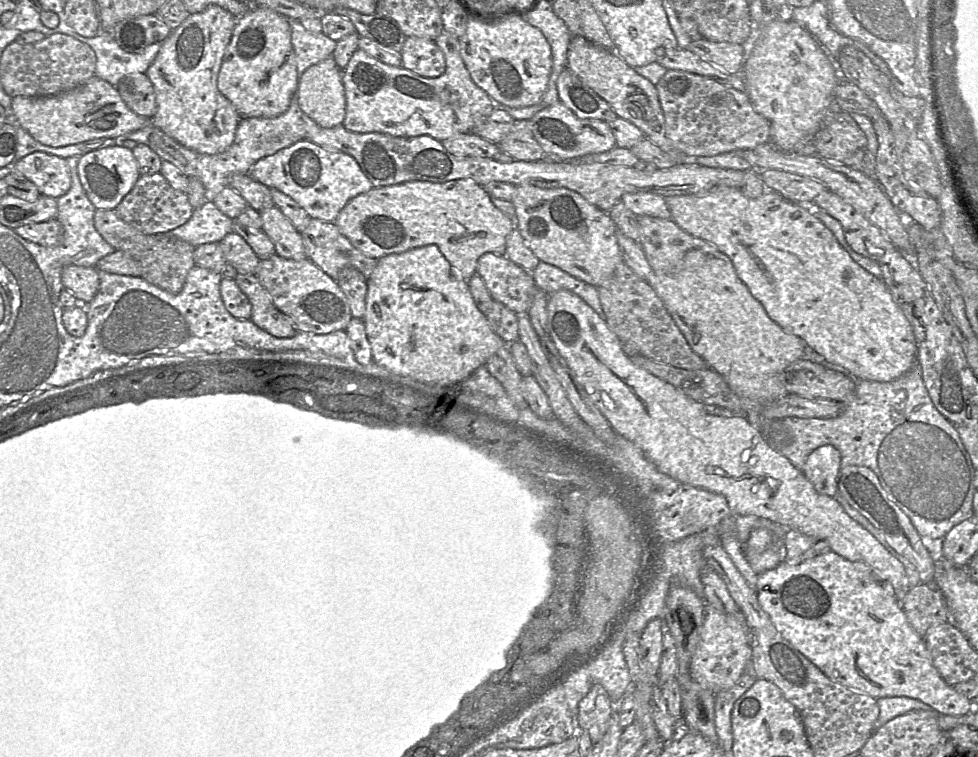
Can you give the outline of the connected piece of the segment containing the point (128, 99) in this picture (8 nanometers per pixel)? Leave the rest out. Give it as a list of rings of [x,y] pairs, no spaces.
[[[145,73],[125,75],[116,88],[122,100],[134,113],[148,118],[156,113],[155,89]]]

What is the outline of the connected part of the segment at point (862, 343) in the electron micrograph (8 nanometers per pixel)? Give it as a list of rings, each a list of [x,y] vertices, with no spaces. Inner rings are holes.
[[[728,186],[716,187],[703,195],[671,196],[665,200],[671,214],[670,219],[685,232],[707,241],[724,253],[733,263],[738,277],[747,286],[751,294],[762,304],[769,317],[786,332],[802,339],[807,347],[821,354],[827,362],[845,368],[848,374],[855,379],[877,382],[895,380],[917,364],[918,347],[912,325],[901,307],[894,301],[884,281],[863,269],[851,258],[810,206],[786,200],[779,193],[772,190],[767,190],[760,197],[752,199],[746,197],[741,189]]]

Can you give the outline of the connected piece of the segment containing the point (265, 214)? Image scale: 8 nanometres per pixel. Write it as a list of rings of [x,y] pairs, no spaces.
[[[276,206],[263,210],[259,214],[262,230],[272,241],[276,254],[295,261],[307,259],[300,232]]]

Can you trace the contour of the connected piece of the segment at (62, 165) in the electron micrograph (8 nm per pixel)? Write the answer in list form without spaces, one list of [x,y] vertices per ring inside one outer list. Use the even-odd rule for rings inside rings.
[[[41,151],[33,152],[14,164],[14,171],[33,182],[41,195],[57,199],[71,187],[67,160]]]

